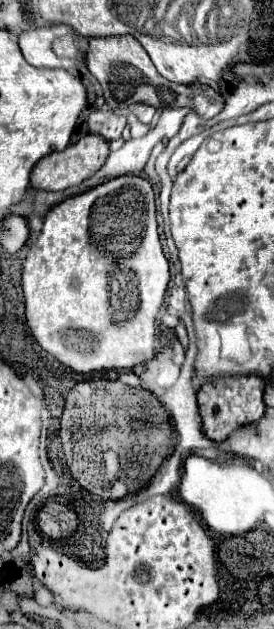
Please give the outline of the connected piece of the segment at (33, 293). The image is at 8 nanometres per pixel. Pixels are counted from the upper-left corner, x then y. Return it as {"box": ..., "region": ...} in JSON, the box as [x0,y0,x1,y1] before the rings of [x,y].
{"box":[23,176,171,372],"region":[[[119,176],[105,184],[95,186],[89,192],[83,192],[79,196],[67,198],[65,202],[57,204],[49,210],[45,216],[43,230],[35,242],[35,248],[25,258],[25,270],[23,270],[23,294],[25,294],[25,318],[27,324],[39,342],[43,350],[47,350],[51,356],[55,356],[63,366],[75,370],[75,372],[95,372],[95,370],[107,370],[107,368],[133,368],[139,364],[145,364],[157,356],[159,350],[159,336],[157,336],[157,314],[165,302],[165,292],[171,280],[169,272],[169,260],[163,254],[159,234],[157,234],[157,218],[155,218],[155,194],[149,180],[141,176]]]}

